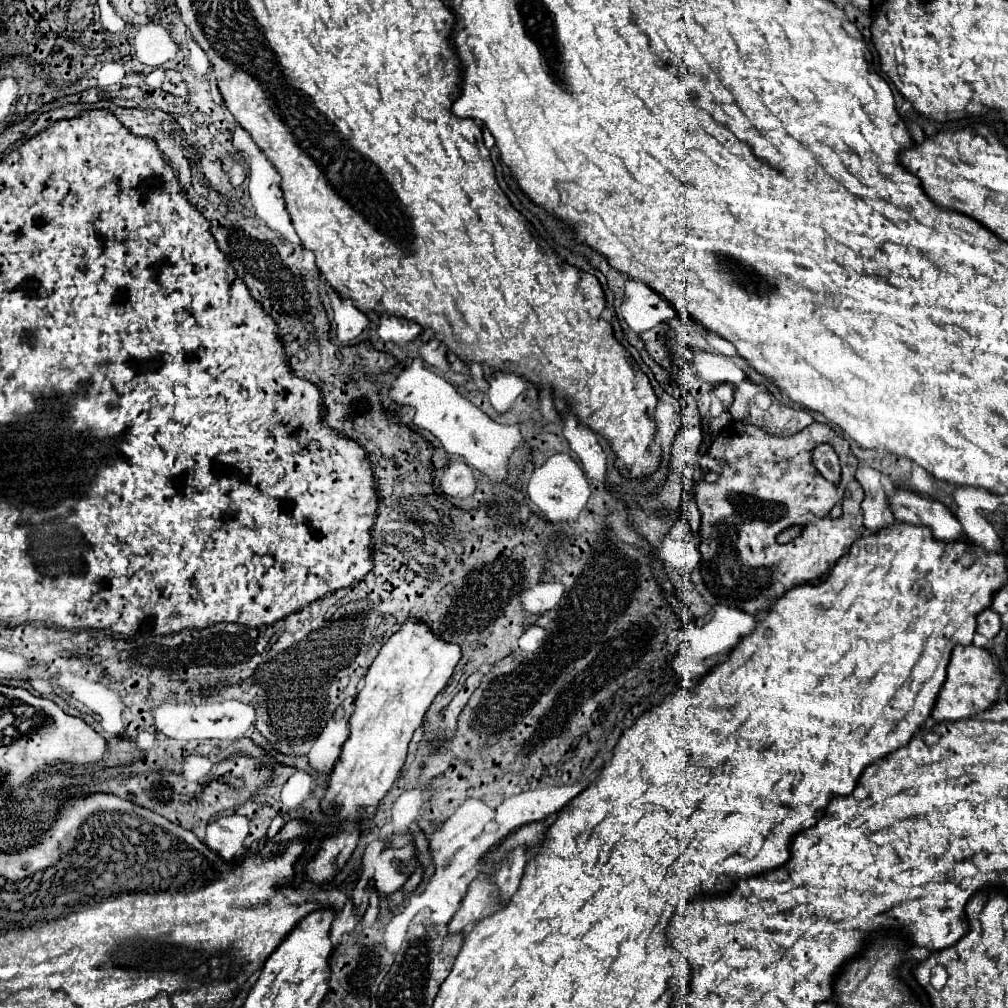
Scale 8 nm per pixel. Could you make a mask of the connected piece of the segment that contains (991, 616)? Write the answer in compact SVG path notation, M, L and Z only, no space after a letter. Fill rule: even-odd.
M986 610L982 612L982 616L978 616L978 634L986 636L988 640L992 640L1002 628L1000 616L994 610Z

